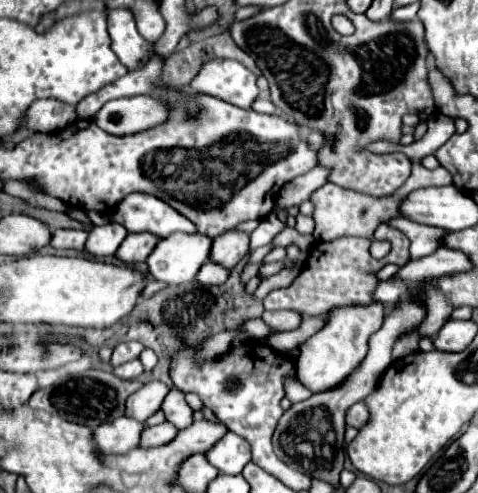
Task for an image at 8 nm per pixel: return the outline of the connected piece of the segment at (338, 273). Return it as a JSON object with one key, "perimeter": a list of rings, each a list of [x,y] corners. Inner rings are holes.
{"perimeter":[[[379,225],[373,233],[375,239],[385,239],[391,243],[391,253],[379,261],[369,261],[369,245],[371,239],[361,237],[341,237],[333,241],[315,241],[313,251],[307,251],[307,263],[303,265],[299,277],[283,289],[271,291],[263,299],[265,311],[295,311],[299,315],[315,317],[323,315],[323,311],[331,311],[339,305],[351,303],[369,303],[373,299],[373,291],[379,285],[377,271],[383,269],[387,263],[395,263],[403,267],[409,261],[409,239],[401,231],[385,231],[387,225]]]}

